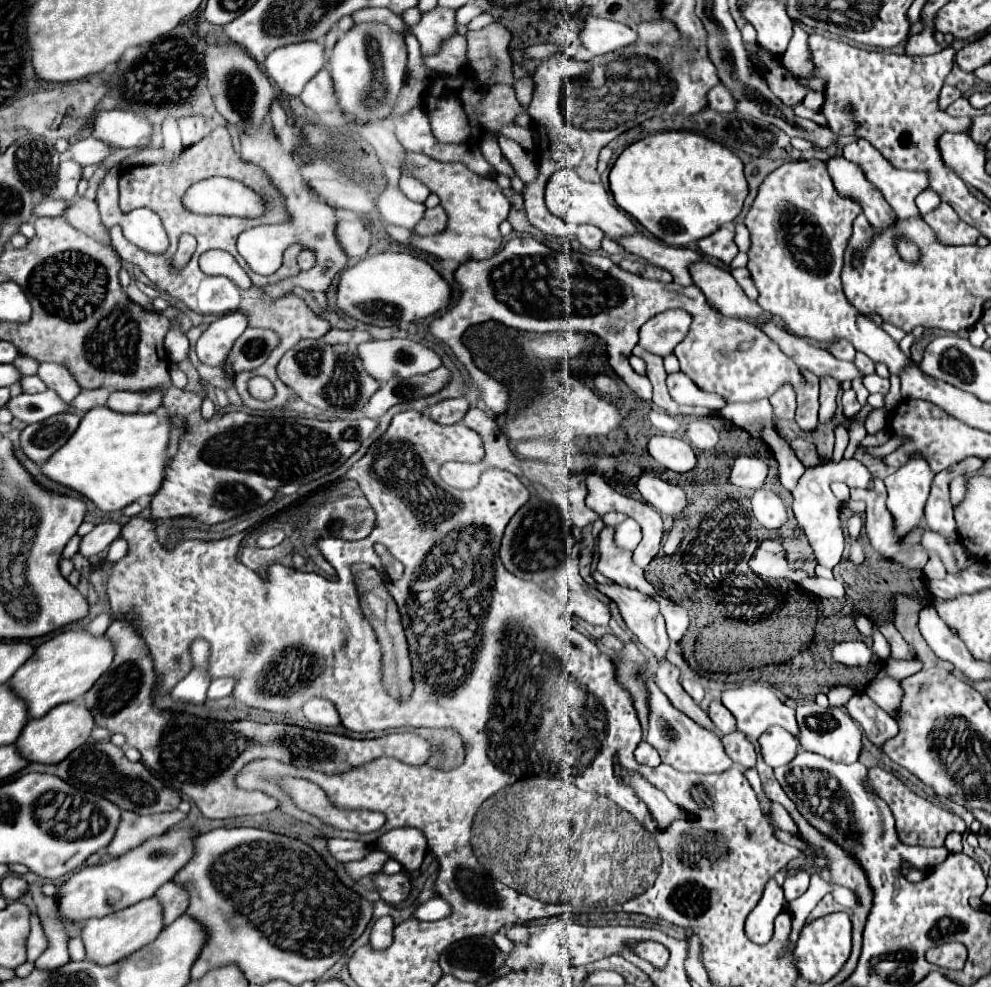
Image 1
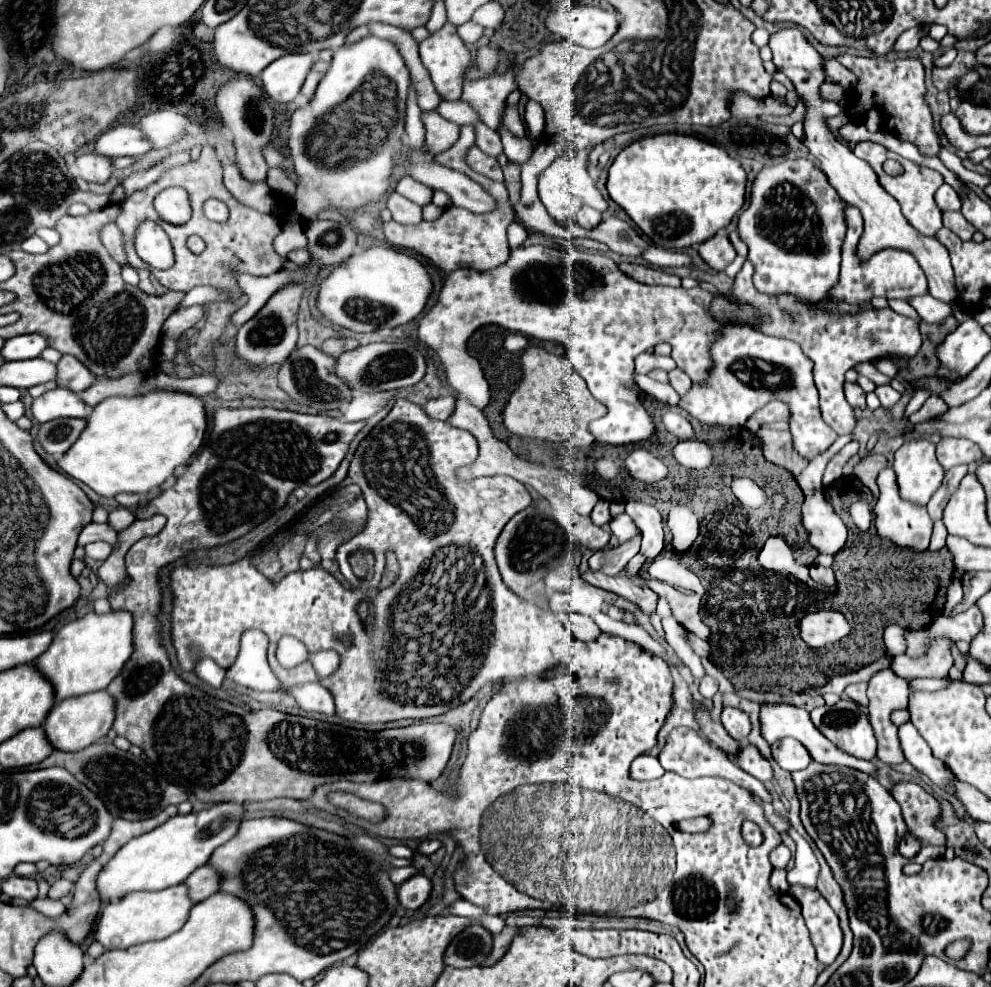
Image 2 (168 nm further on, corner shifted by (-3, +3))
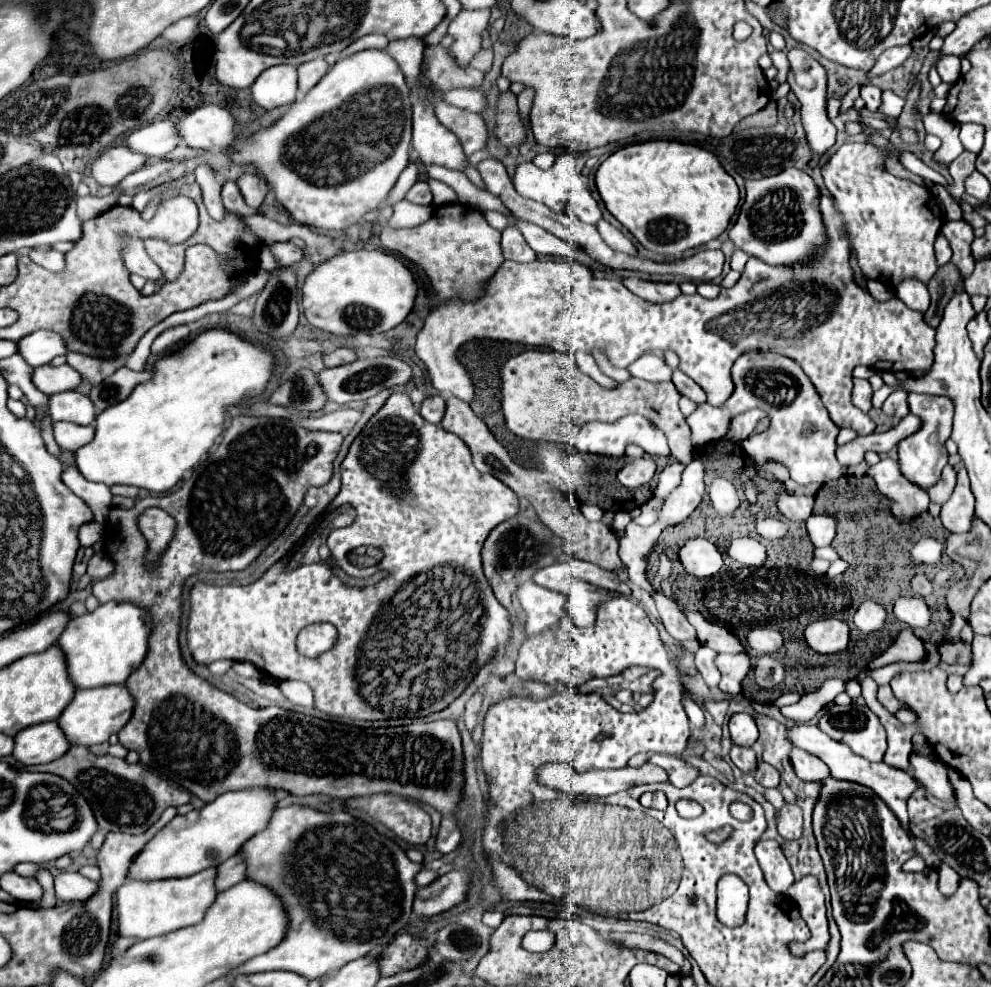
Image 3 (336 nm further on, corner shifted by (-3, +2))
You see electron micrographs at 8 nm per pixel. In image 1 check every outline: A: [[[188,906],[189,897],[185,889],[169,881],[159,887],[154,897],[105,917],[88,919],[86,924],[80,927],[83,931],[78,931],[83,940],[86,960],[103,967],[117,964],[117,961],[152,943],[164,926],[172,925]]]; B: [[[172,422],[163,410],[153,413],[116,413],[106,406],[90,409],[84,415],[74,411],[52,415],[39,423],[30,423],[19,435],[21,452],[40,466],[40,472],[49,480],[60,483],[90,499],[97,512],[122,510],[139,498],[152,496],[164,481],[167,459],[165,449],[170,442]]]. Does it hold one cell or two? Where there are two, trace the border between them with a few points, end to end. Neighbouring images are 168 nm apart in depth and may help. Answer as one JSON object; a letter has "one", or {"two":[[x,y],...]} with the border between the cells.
{"A":{"two":[[153,899],[160,906],[161,922],[164,925]]},"B":{"two":[[82,415],[78,425],[67,440],[39,465]]}}

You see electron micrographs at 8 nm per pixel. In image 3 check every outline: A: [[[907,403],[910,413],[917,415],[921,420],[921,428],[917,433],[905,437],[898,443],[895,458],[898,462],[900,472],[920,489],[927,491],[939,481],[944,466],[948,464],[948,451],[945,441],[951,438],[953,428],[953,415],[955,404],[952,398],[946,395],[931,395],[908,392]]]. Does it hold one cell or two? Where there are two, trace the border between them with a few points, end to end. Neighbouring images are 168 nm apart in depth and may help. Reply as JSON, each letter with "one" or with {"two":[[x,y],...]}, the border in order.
{"A":"one"}

